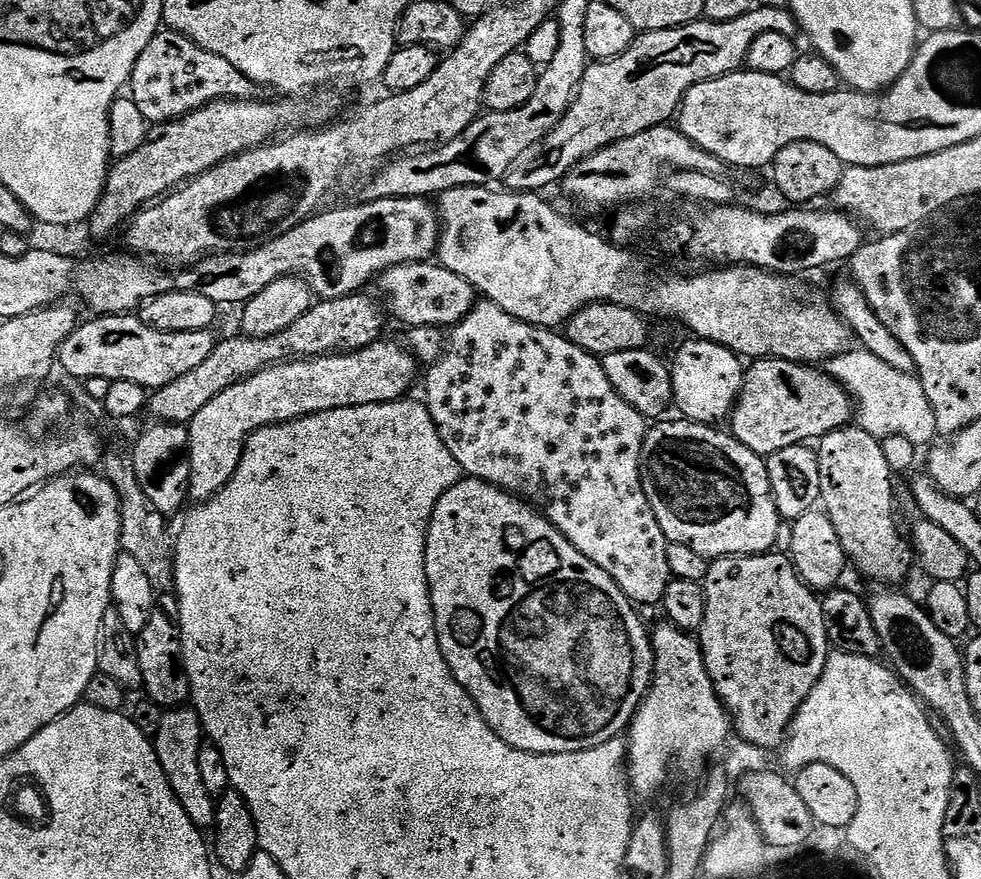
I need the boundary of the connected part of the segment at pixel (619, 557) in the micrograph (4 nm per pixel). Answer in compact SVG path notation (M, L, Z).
M487 302L477 303L472 313L451 329L450 335L452 337L449 340L447 337L446 347L438 363L427 369L426 403L434 418L434 426L438 434L446 450L454 454L461 473L467 474L474 480L484 480L495 488L502 488L505 492L510 492L513 496L523 498L535 505L579 552L586 554L590 562L602 566L602 570L606 570L606 574L614 578L616 585L628 595L629 600L637 605L652 604L655 600L656 603L663 601L664 591L672 571L666 562L668 539L662 534L662 526L658 526L658 518L654 518L654 510L642 490L640 459L646 435L646 421L642 414L638 414L638 410L634 410L634 406L630 406L630 402L626 402L617 394L614 386L610 386L610 378L606 378L603 363L584 348L573 344L567 335L550 328L536 328L533 324L527 324L506 314L506 310L502 310L496 304Z

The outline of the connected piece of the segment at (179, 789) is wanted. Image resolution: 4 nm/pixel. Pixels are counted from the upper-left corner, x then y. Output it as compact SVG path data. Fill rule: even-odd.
M175 711L163 713L161 726L154 737L158 762L162 762L162 770L178 798L182 802L182 810L190 814L190 822L201 830L208 830L216 823L216 800L202 783L202 770L198 766L198 750L206 742L204 727L200 724L200 716L196 711L189 711L189 716L176 716Z

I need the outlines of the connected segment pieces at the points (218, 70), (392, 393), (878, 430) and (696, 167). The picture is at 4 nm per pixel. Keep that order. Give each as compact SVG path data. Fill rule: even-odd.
M171 30L157 32L150 46L142 50L130 81L130 98L152 126L180 120L215 100L250 100L257 92L258 85L246 78L238 66L230 66L226 58L218 58L218 54L198 46L190 37Z
M387 338L366 346L357 352L341 352L331 356L309 356L302 360L287 360L285 364L276 364L272 368L262 370L234 386L230 386L218 398L206 402L202 410L187 425L188 453L190 454L190 482L188 494L193 501L209 500L238 470L238 462L244 453L248 437L260 428L271 424L285 424L310 414L318 414L326 410L342 410L350 406L370 406L371 404L388 404L392 400L407 397L416 380L418 365L407 347L391 344Z
M849 350L832 357L827 361L826 371L848 391L854 401L854 416L859 427L871 436L908 438L917 446L931 445L931 440L937 439L934 410L926 398L926 390L922 390L913 373L894 370L894 366L886 366L886 362L863 350Z
M667 123L654 126L642 134L634 134L634 138L614 142L593 156L587 156L581 164L564 175L562 189L566 195L573 196L578 203L585 204L588 208L616 210L633 202L644 202L659 186L660 175L669 169L723 177L727 177L730 172L729 165L723 164L714 154L702 150L702 146L690 142L690 138L686 138L679 127ZM623 148L628 148L628 156L620 153Z

